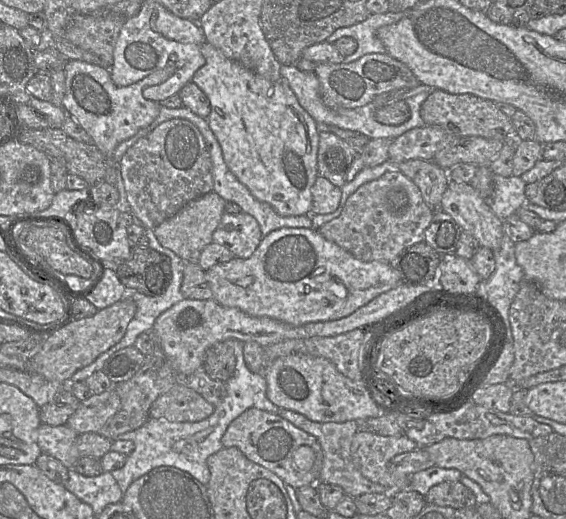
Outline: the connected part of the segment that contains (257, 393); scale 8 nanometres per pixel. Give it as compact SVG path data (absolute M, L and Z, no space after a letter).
M235 339L235 371L232 377L224 382L226 396L214 406L210 417L198 422L169 422L166 419L149 418L141 427L118 436L117 440L130 440L134 443L134 449L127 456L124 466L110 472L122 493L132 482L161 466L185 471L206 486L210 480L207 459L223 448L221 439L229 424L249 408L277 414L279 407L267 397L267 383L263 373L253 373L246 366L243 356L244 343Z

